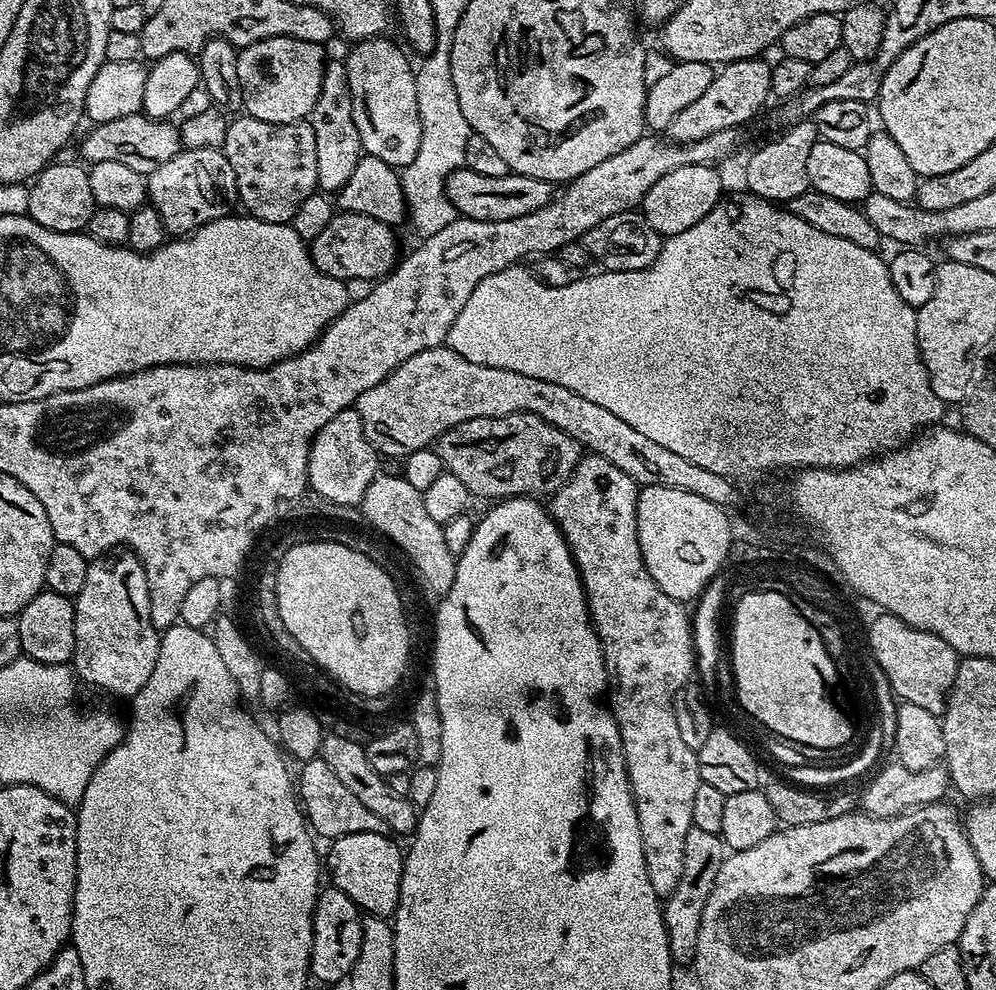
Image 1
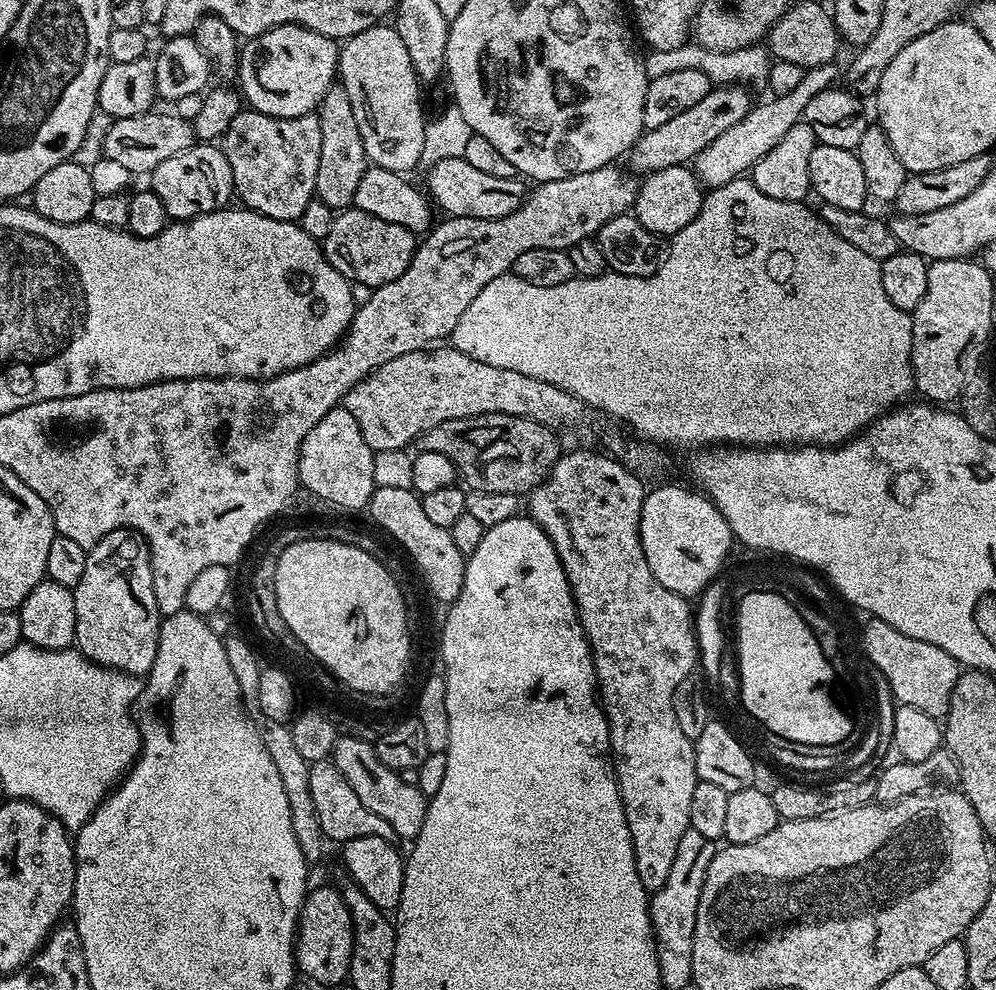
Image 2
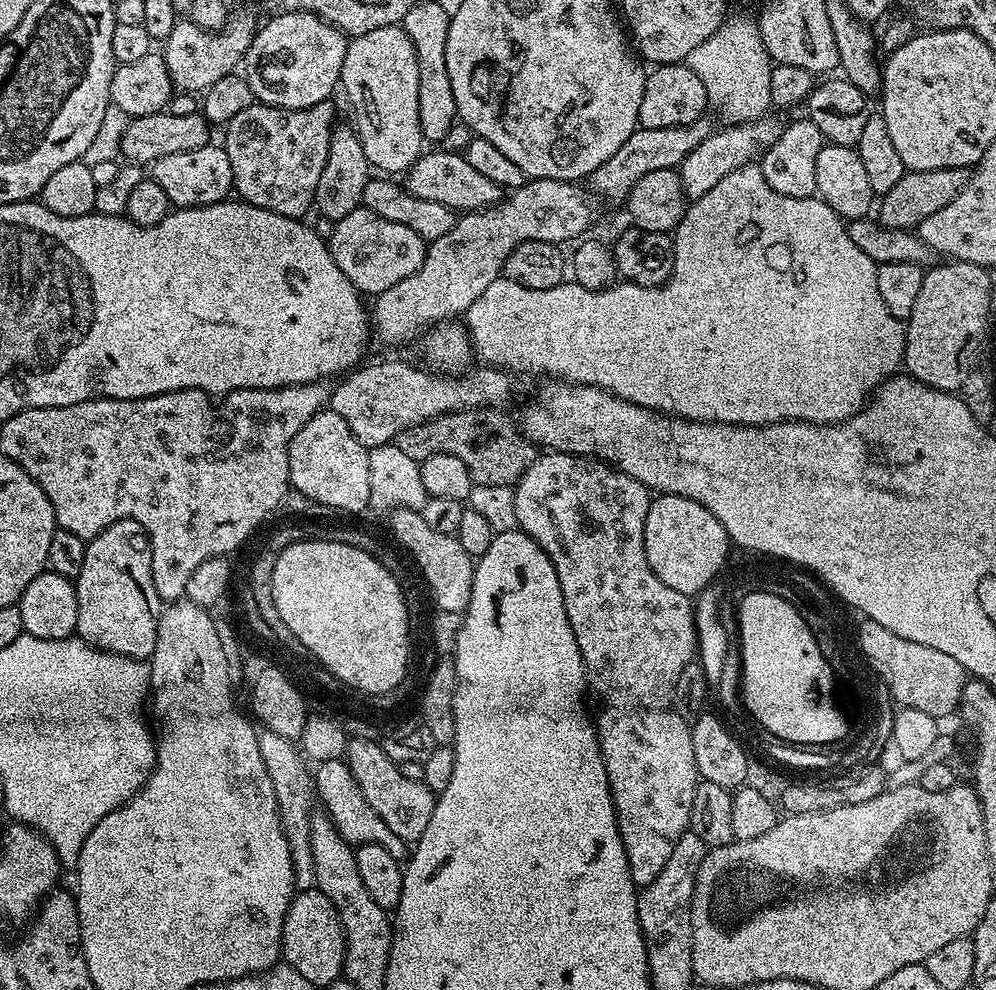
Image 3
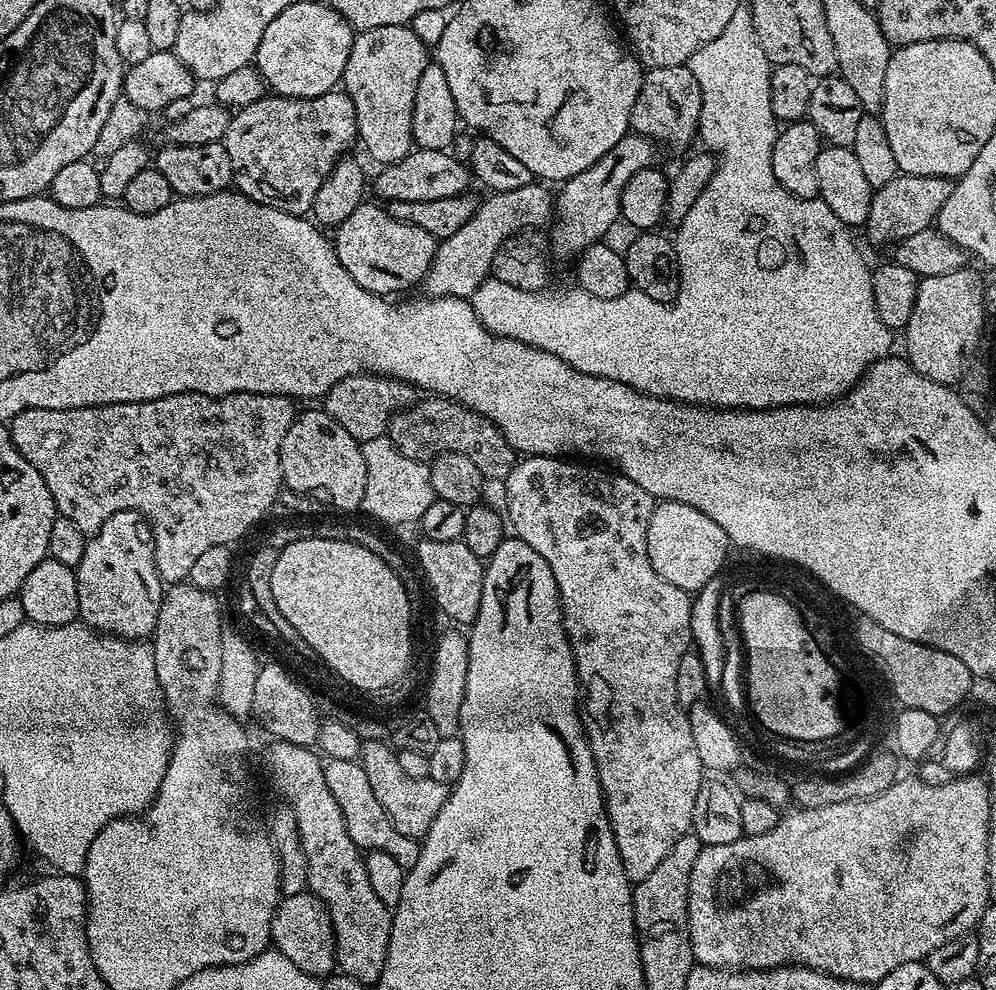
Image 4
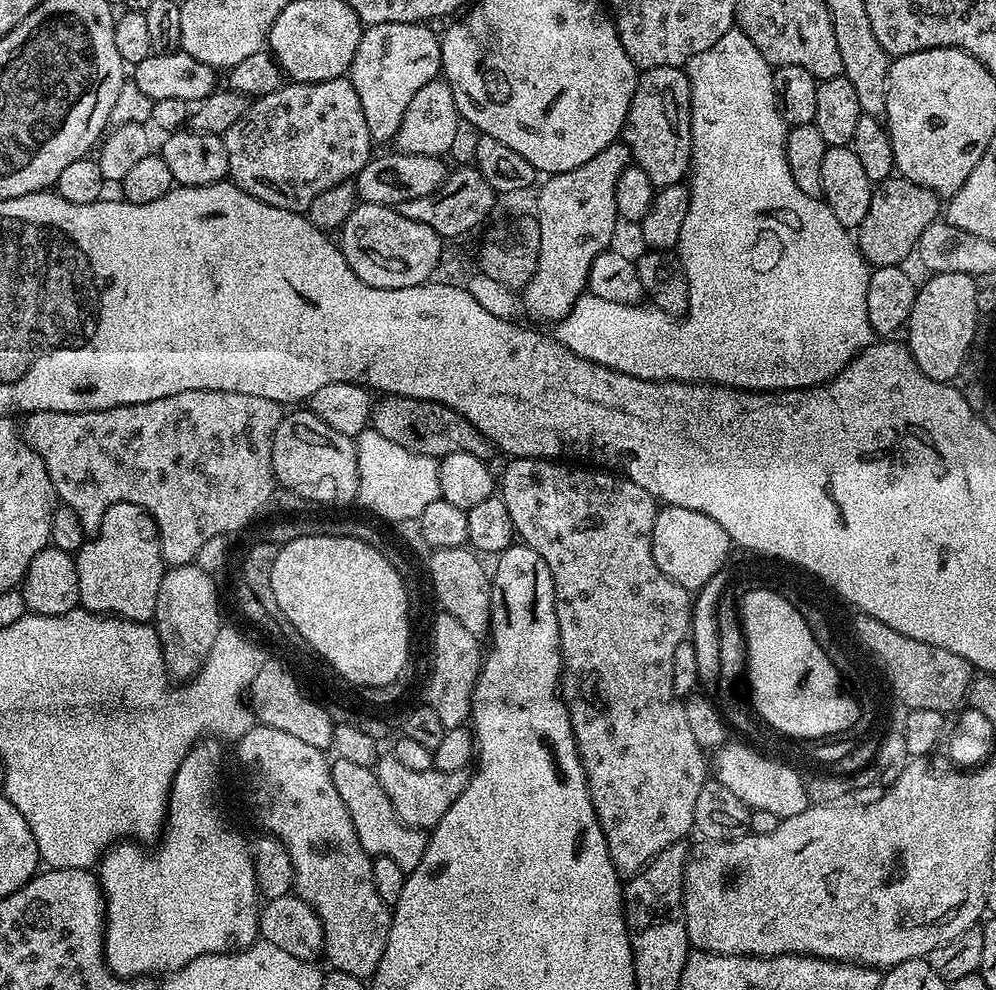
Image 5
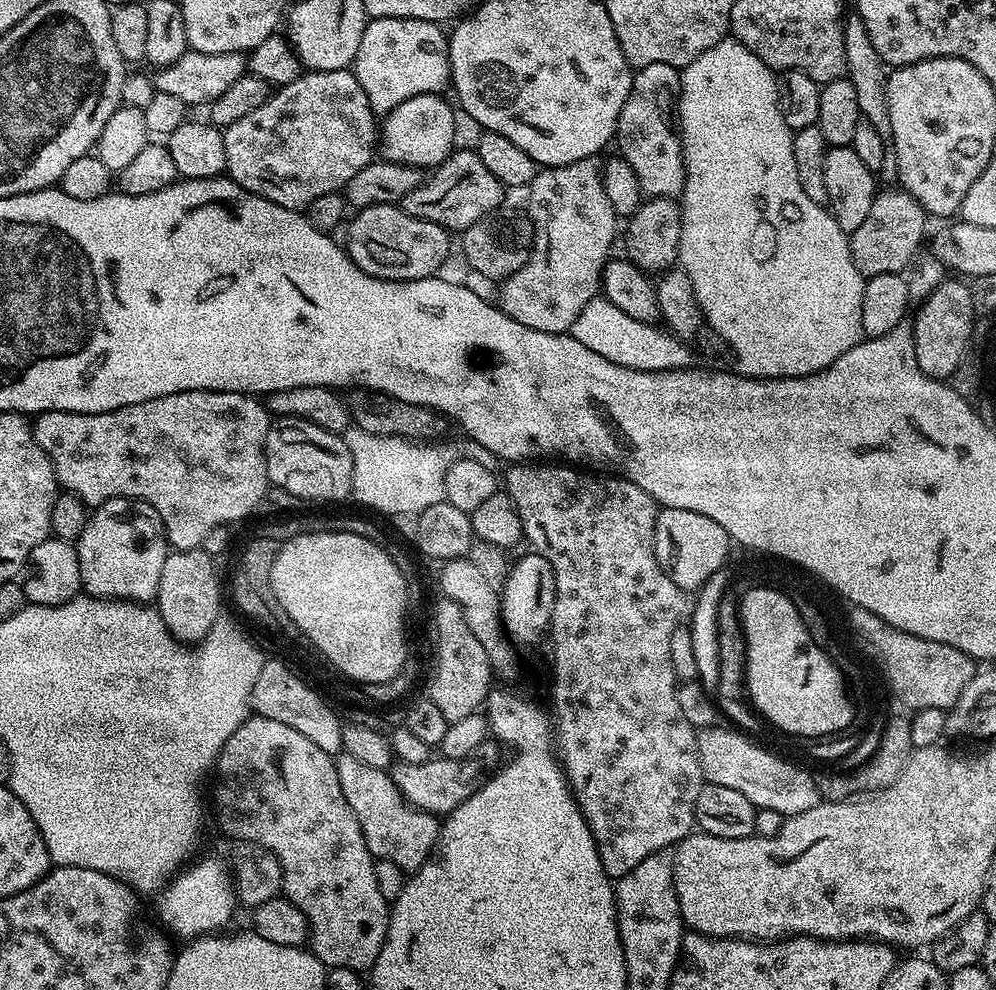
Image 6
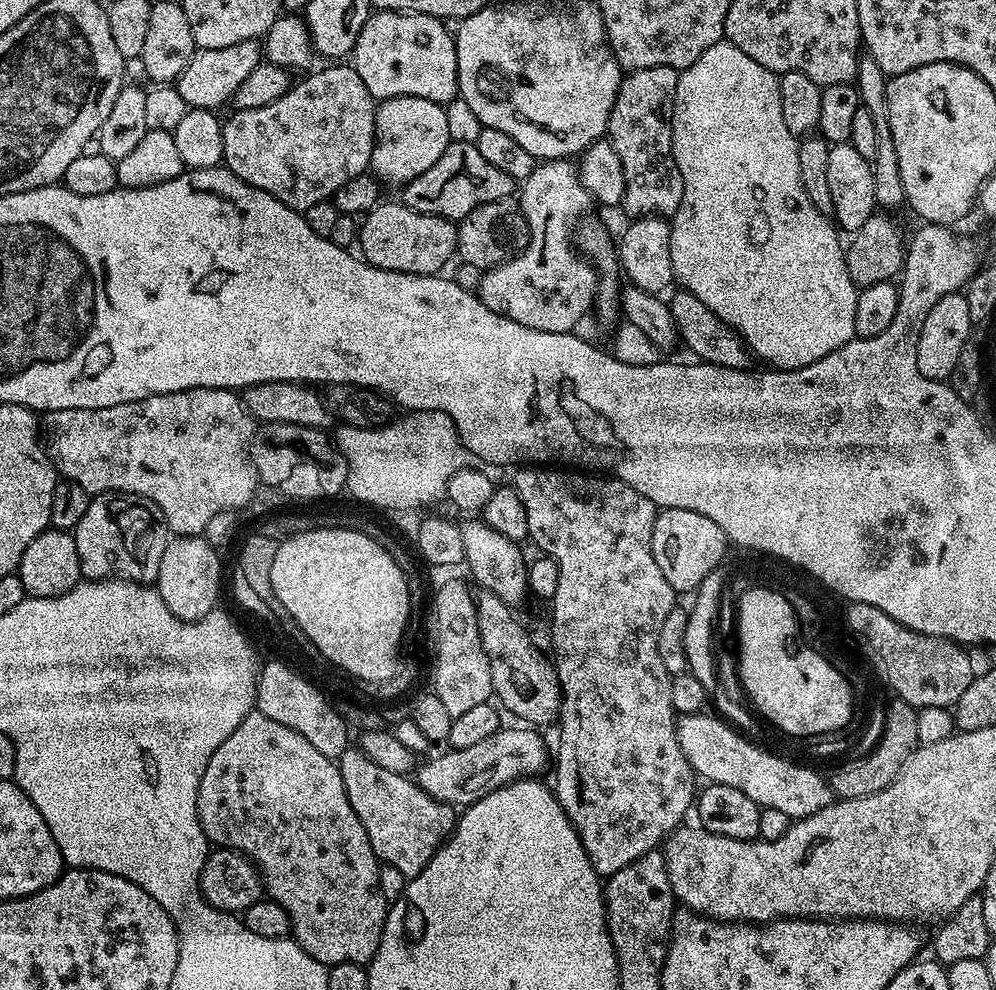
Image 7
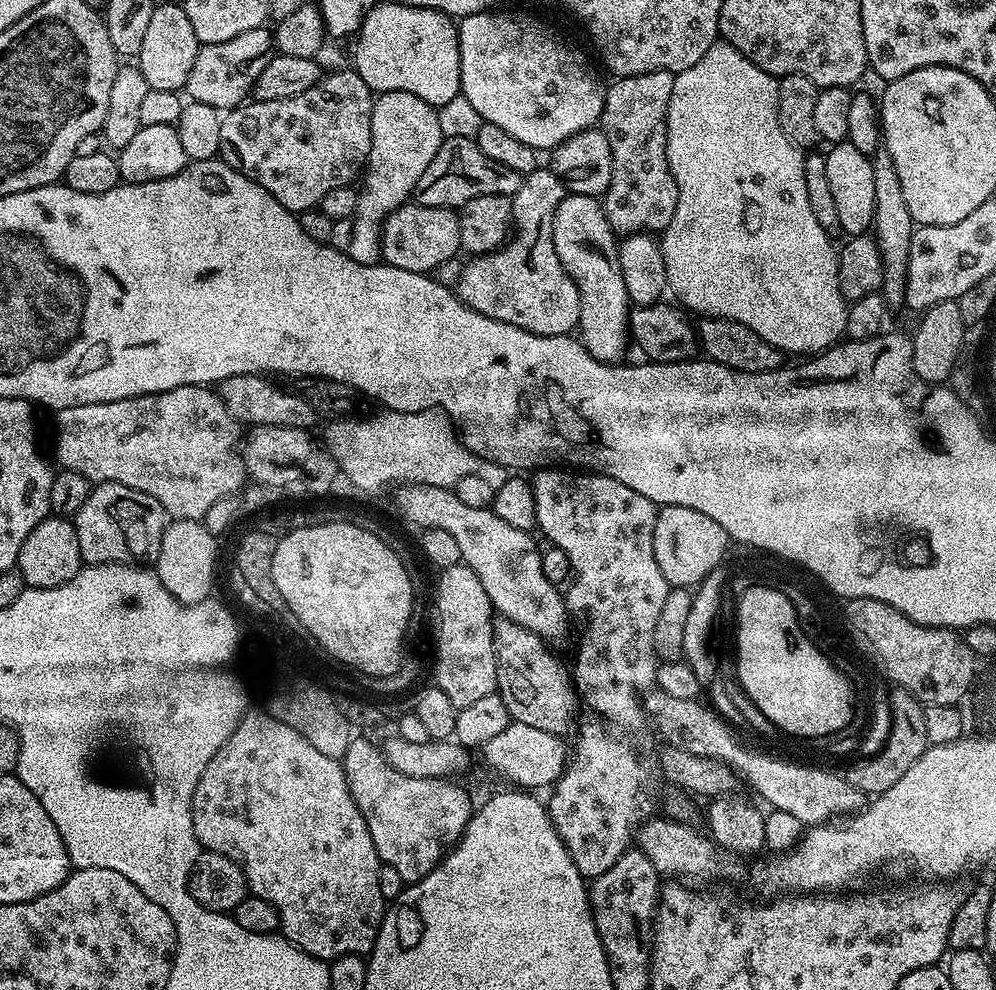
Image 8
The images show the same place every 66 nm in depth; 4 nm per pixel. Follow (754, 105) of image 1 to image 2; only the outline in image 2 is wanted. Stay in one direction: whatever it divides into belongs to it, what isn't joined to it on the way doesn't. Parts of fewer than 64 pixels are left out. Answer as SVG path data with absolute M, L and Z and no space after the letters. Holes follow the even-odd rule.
M740 84L713 86L706 98L702 98L702 102L694 102L690 110L684 110L677 117L670 118L670 122L662 122L662 126L645 130L637 138L631 152L627 153L627 167L633 173L647 174L666 166L691 165L696 155L706 150L706 146L714 142L714 138L719 138L725 130L730 130L730 126L746 118L746 114L752 109L754 97L744 88L747 87Z

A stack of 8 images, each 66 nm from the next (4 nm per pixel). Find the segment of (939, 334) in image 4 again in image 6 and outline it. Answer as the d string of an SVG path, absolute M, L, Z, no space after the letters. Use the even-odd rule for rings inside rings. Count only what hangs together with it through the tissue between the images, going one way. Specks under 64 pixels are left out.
M946 278L917 307L920 309L916 312L916 321L911 321L918 366L922 366L925 374L936 380L947 381L952 377L955 364L972 340L972 323L978 320L978 314L971 309L969 294L968 284L963 279Z

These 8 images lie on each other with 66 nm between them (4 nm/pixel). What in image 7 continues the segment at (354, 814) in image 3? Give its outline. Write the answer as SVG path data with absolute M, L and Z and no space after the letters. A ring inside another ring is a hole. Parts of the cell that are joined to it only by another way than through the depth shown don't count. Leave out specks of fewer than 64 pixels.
M350 746L340 755L338 763L342 786L346 786L346 798L350 798L354 814L358 814L362 826L366 826L376 859L381 864L395 866L405 878L418 875L452 835L458 819L457 809L426 794L415 779L382 770L382 766L370 762L359 747Z

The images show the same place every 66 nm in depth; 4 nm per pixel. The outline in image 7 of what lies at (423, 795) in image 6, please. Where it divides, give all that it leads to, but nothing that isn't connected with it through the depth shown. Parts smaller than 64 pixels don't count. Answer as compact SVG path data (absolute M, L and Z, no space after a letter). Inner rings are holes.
M502 726L490 738L478 742L475 746L444 750L441 756L428 760L415 769L414 779L426 794L444 804L453 806L467 806L486 798L494 790L515 780L536 778L540 771L550 764L550 748L544 745L537 729L532 726L516 726L508 728Z

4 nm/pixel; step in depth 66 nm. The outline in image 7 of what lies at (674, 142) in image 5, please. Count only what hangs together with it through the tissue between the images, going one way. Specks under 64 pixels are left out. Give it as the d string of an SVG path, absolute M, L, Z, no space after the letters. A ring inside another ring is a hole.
M670 66L628 72L620 81L606 136L612 141L626 174L622 212L628 218L671 218L682 202L682 174L678 174L672 157L672 97L677 86L677 69Z

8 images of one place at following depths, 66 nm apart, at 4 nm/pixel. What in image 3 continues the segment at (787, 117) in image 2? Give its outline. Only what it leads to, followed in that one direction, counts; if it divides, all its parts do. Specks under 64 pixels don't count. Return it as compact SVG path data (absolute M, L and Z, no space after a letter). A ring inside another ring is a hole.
M769 114L758 120L750 120L747 124L724 126L721 132L720 129L713 131L701 144L694 146L694 150L686 154L678 169L685 197L689 201L702 198L702 194L714 190L714 186L718 186L718 182L722 182L726 174L738 170L743 164L753 163L764 149L780 137L782 124L781 121L776 121L774 116Z

